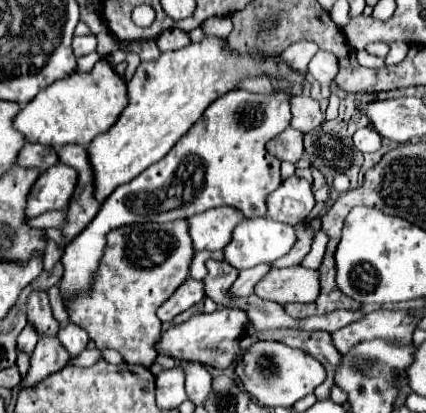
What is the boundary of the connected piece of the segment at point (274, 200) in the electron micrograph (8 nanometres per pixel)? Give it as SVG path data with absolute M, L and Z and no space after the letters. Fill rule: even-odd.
M287 177L281 181L281 185L267 197L267 217L297 225L301 223L309 211L315 207L315 199L311 193L311 185L303 177ZM285 203L291 203L291 207L285 207Z

